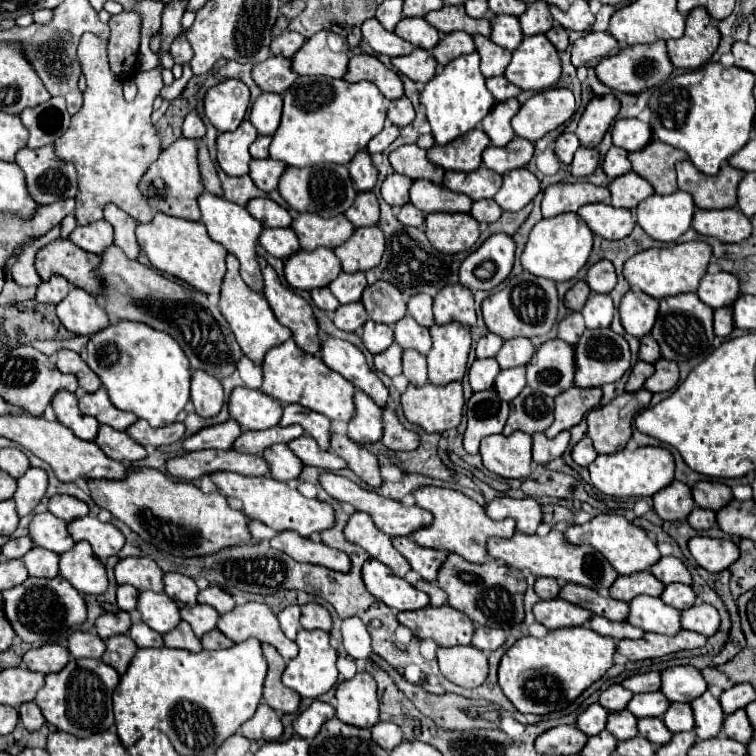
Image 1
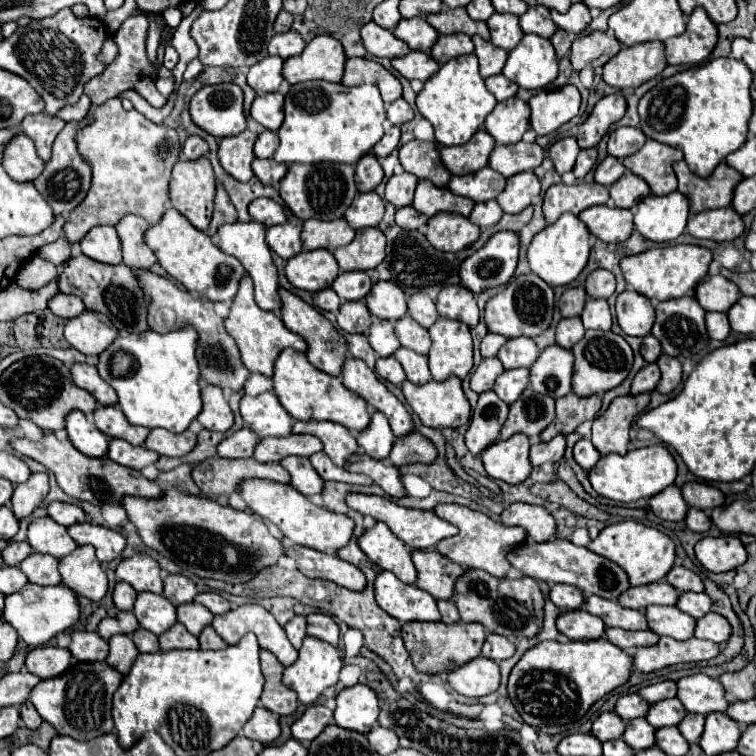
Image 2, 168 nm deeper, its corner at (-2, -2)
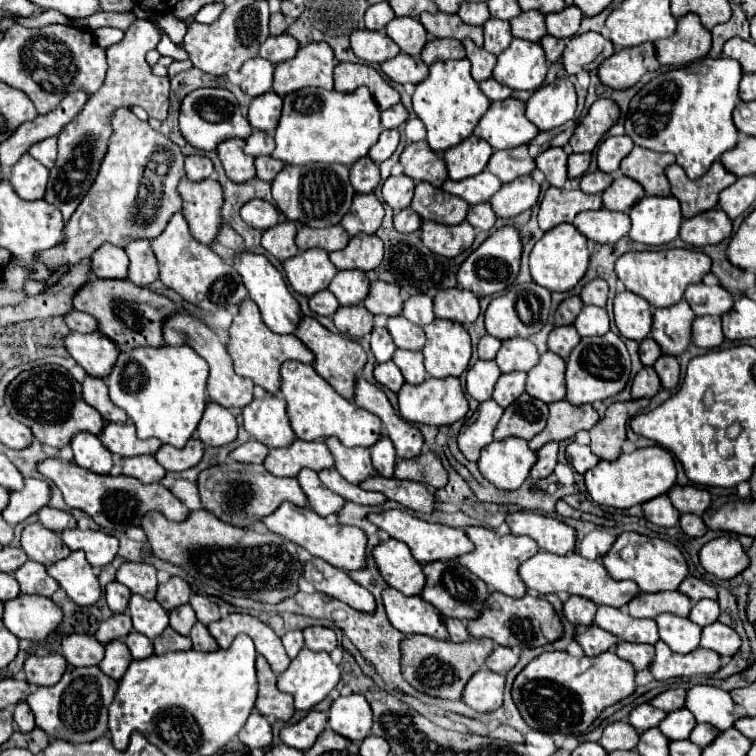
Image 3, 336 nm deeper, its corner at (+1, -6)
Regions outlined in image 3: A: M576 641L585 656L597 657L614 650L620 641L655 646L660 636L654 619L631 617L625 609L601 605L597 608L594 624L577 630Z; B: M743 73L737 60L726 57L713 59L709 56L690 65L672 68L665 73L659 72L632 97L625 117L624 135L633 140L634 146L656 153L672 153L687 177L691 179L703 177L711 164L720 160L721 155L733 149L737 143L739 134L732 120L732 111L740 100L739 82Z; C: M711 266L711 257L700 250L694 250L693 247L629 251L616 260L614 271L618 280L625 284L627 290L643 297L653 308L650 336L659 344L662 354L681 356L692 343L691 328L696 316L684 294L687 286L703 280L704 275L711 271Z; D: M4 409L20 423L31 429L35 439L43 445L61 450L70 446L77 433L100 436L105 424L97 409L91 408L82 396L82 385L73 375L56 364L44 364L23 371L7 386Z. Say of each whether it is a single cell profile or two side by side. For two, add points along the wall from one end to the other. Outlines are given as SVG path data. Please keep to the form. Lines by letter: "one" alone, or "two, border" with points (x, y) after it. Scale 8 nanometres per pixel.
A: two, border (594, 624), (596, 623), (620, 640)
B: one
C: two, border (684, 298), (668, 306), (655, 307), (653, 309)
D: one

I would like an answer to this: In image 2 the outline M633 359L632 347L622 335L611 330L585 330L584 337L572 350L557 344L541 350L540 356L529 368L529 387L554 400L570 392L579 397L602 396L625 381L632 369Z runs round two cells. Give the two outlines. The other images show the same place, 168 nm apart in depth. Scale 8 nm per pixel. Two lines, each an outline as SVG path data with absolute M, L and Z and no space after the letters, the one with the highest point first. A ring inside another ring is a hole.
M585 330L580 342L572 347L574 367L572 374L572 392L579 397L602 396L605 392L618 387L630 373L633 363L633 350L622 335L611 330Z
M550 345L541 350L536 362L529 368L529 387L553 399L572 392L574 354L560 345Z

